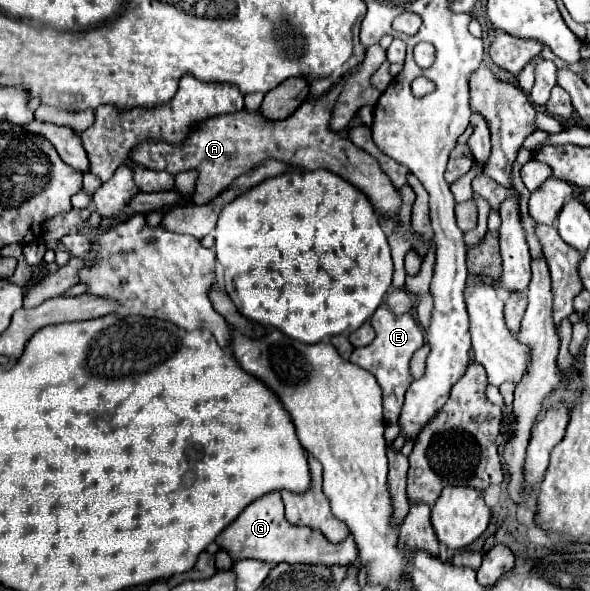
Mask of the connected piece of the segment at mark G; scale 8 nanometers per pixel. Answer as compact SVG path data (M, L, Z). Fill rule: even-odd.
M270 492L268 496L254 500L254 504L250 504L250 508L246 508L246 512L242 512L238 520L234 520L234 524L230 524L218 534L216 544L222 550L226 550L234 562L244 560L244 558L256 558L256 560L272 562L272 564L300 562L300 564L332 566L332 564L354 564L358 556L352 536L340 544L330 544L320 532L316 532L314 536L312 528L292 526L284 518L284 504L278 492Z

